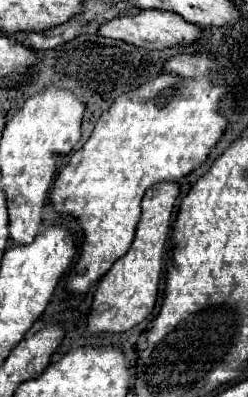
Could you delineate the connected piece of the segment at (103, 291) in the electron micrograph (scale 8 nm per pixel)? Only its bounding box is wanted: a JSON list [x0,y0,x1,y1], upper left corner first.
[87,181,179,335]

